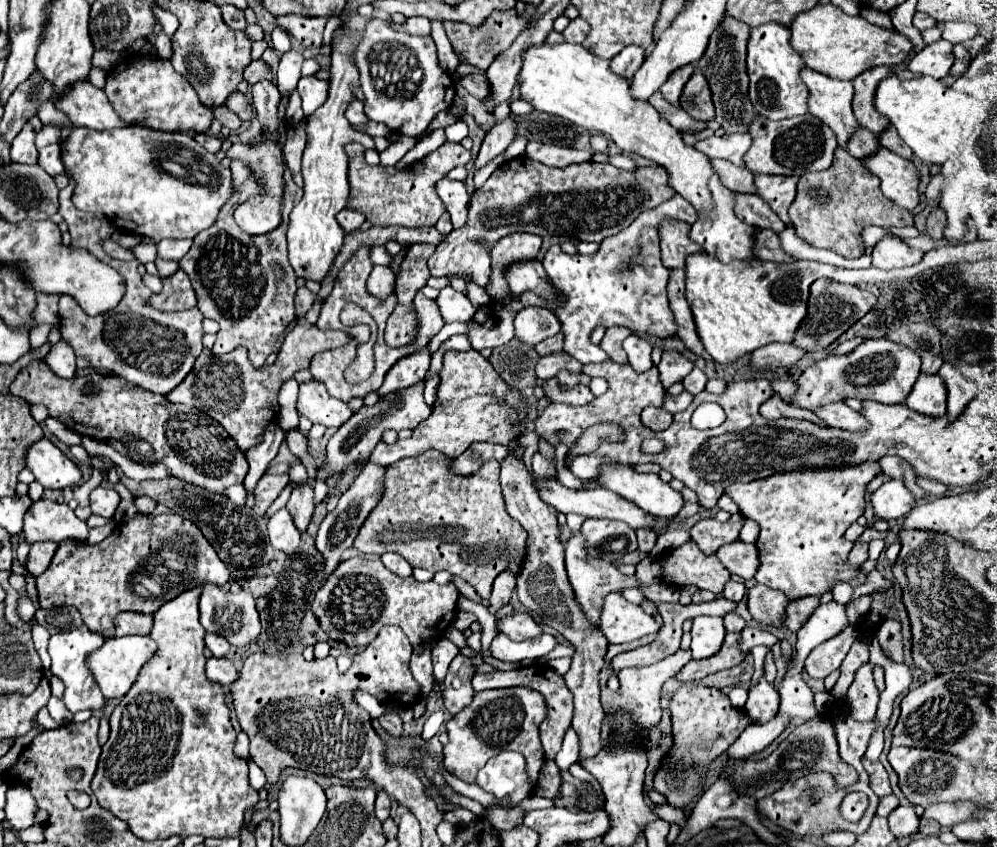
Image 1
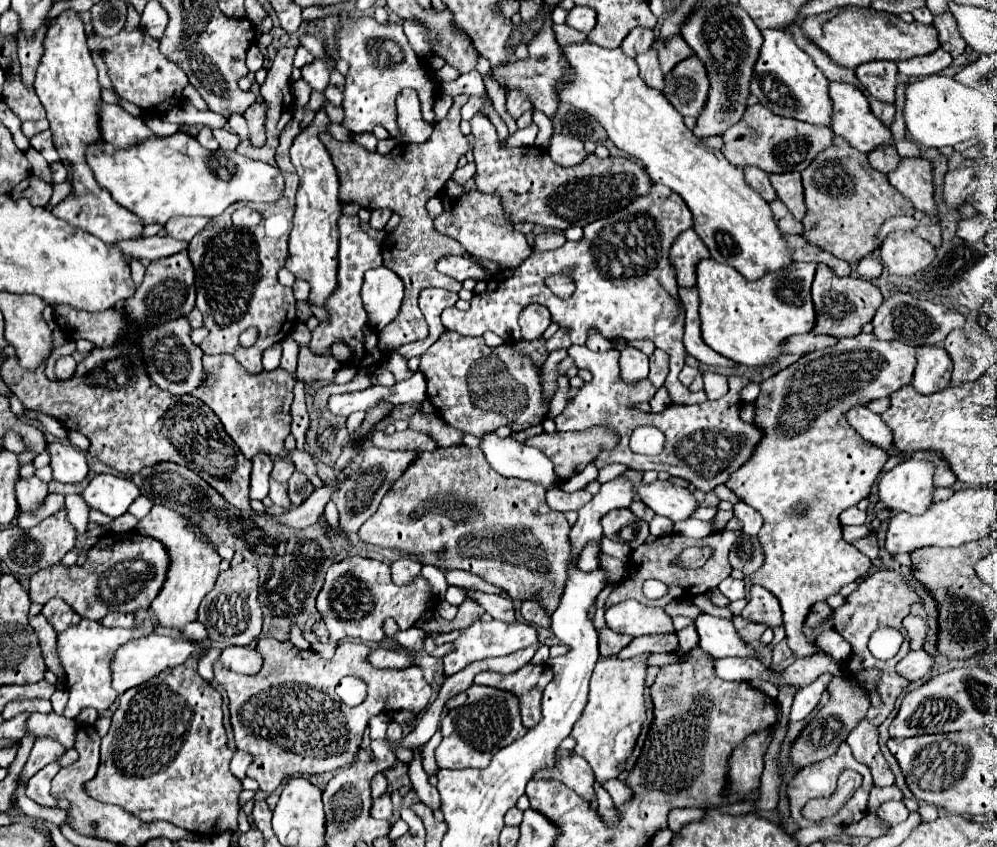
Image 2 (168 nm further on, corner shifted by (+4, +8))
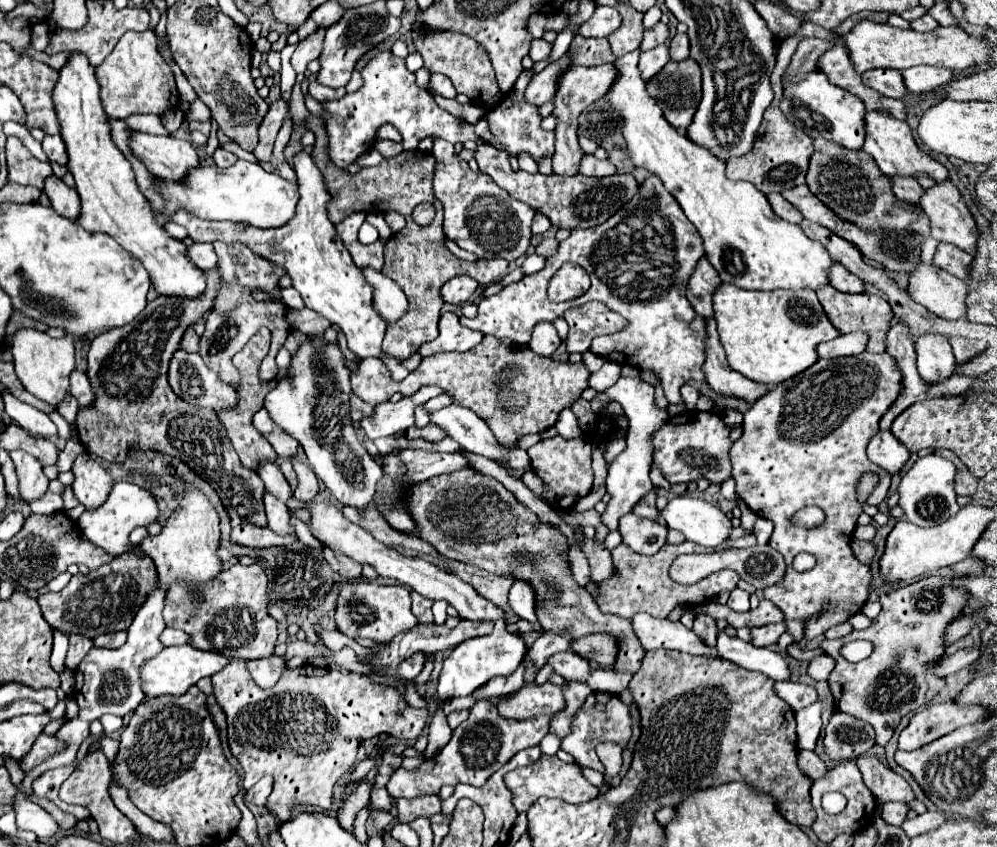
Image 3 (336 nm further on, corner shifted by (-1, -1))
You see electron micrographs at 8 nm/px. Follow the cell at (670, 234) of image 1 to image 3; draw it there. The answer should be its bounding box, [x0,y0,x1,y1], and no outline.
[686,259,722,319]

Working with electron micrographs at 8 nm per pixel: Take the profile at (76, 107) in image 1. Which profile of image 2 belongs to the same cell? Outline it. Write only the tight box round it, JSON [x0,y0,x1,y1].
[99,104,155,148]

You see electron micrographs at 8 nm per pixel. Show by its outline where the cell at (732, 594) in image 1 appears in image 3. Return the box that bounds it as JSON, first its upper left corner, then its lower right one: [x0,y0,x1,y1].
[728,589,750,613]

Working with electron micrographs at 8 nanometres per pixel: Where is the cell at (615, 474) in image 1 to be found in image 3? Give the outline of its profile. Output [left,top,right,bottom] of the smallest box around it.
[662,497,730,547]

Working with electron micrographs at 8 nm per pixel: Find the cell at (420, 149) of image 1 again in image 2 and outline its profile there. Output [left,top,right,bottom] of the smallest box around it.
[435,94,453,122]

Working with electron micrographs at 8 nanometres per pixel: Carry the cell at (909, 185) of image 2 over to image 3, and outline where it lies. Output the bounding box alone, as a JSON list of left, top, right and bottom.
[920,181,980,255]

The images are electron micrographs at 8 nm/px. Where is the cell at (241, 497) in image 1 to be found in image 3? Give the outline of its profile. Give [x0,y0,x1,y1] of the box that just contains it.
[291,517,322,550]

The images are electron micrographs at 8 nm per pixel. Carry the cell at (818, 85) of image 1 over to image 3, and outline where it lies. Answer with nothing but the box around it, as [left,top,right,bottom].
[862,113,948,183]

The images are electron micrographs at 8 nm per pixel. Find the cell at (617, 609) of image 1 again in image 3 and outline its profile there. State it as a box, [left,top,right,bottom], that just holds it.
[632,613,718,657]

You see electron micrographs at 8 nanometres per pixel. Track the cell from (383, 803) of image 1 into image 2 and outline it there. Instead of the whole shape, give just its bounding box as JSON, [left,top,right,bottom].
[371,774,387,798]

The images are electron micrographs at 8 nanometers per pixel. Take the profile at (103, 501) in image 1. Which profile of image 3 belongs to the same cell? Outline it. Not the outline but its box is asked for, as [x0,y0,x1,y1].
[78,483,160,555]

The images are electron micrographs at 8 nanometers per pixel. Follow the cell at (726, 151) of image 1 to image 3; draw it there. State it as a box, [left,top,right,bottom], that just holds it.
[638,43,670,81]

